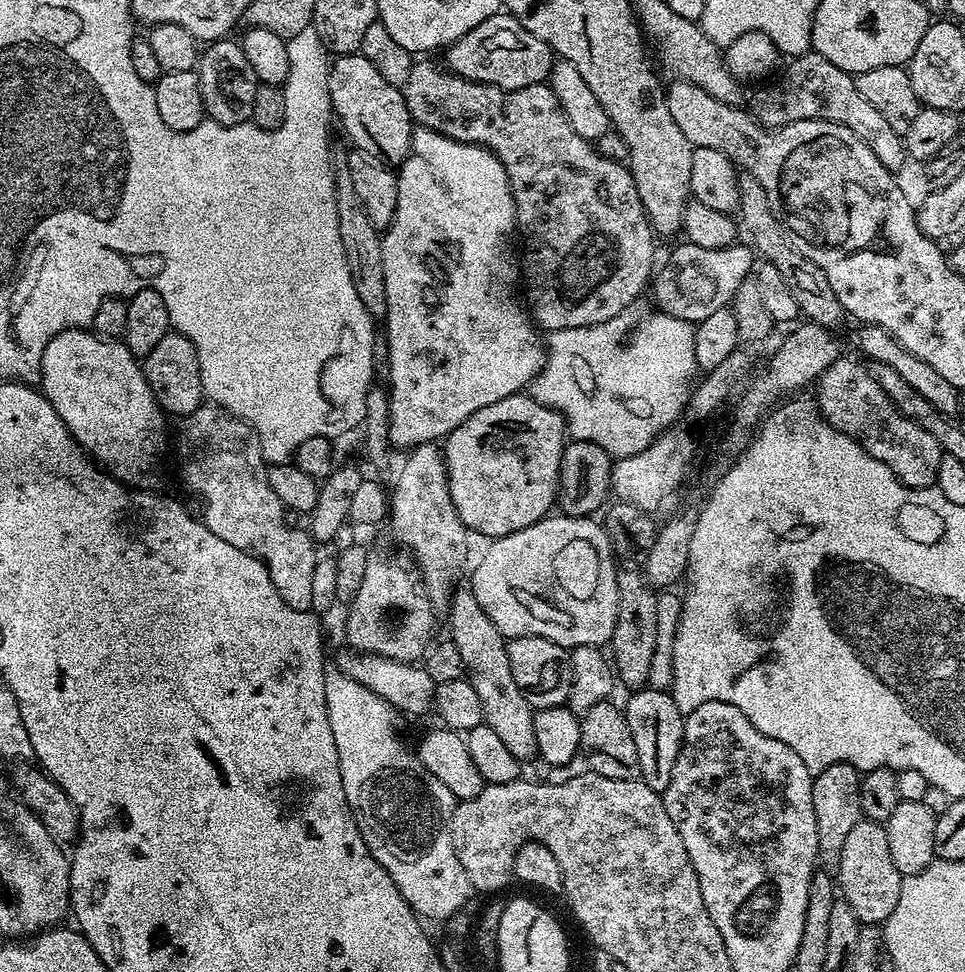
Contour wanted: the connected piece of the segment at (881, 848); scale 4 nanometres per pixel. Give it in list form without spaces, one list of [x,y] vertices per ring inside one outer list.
[[[863,818],[850,830],[842,849],[842,862],[835,869],[839,895],[854,910],[861,925],[880,926],[894,914],[894,906],[900,901],[901,875],[898,866],[894,866],[894,857],[890,854],[890,838],[887,827],[875,824],[873,820]]]

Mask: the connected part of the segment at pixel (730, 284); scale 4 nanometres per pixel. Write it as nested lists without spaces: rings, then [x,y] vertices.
[[[680,242],[669,254],[668,261],[659,265],[651,281],[650,296],[652,292],[655,307],[679,320],[688,320],[693,326],[702,318],[710,318],[714,310],[729,307],[738,286],[754,272],[753,249],[743,243],[737,242],[726,248],[703,248]]]

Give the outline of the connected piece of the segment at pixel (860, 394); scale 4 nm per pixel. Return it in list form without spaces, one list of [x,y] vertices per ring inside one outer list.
[[[841,358],[820,375],[815,385],[814,403],[821,416],[842,434],[858,442],[878,462],[882,462],[908,488],[930,488],[935,485],[942,449],[938,441],[922,426],[915,424],[894,406],[892,399],[878,386],[867,363]]]

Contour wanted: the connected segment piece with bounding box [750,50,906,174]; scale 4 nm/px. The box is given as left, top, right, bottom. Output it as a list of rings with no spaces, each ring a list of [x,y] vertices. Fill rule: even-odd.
[[[811,50],[795,57],[789,64],[792,65],[784,73],[781,71],[771,82],[756,88],[758,90],[752,96],[750,115],[757,124],[771,129],[803,120],[825,120],[841,124],[862,138],[870,150],[874,150],[874,158],[878,158],[878,162],[882,162],[888,172],[899,173],[899,168],[906,161],[903,135],[888,125],[886,118],[871,102],[862,98],[853,73],[834,66],[834,62]]]

